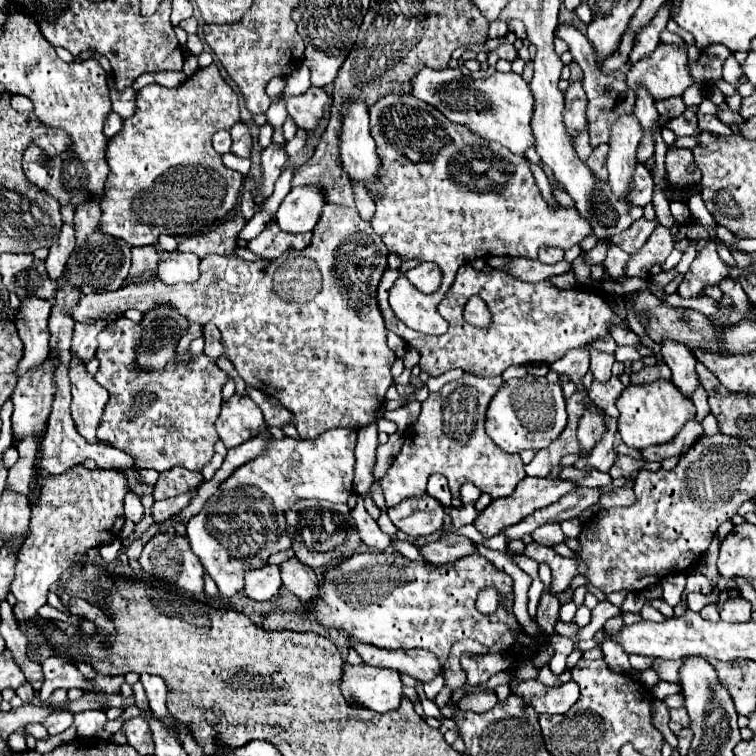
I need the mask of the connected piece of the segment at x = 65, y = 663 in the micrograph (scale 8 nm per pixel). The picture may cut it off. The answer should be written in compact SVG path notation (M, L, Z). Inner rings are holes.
M48 657L40 665L42 665L42 671L44 671L44 685L40 689L42 703L58 687L64 687L64 689L76 687L76 689L82 689L82 691L92 689L92 683L86 677L82 677L82 673L78 671L78 667L76 667L76 663L72 659Z

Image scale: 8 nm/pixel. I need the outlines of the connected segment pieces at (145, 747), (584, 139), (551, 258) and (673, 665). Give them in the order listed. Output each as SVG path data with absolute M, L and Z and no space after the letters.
M132 717L122 723L122 731L126 733L128 745L132 745L140 755L152 755L152 733L148 729L148 723L142 717Z
M584 131L582 135L580 135L580 139L578 141L574 141L576 145L576 153L578 153L578 157L582 159L582 161L586 161L588 157L590 157L590 153L592 153L592 145L590 145L590 141L588 141L588 133Z
M544 247L544 249L540 249L540 257L538 257L538 261L540 261L540 263L546 263L546 265L554 265L554 263L562 261L562 255L564 255L562 249Z
M654 659L652 669L658 673L658 677L662 681L672 681L672 683L680 685L680 665L682 665L682 661L660 661L660 659Z

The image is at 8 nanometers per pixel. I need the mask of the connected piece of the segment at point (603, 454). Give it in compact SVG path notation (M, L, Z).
M606 417L606 425L608 425L608 433L602 437L602 441L592 449L592 453L584 459L581 457L574 463L573 467L577 469L584 468L584 461L586 465L596 467L598 471L610 471L610 467L616 461L616 451L614 451L614 433L616 433L616 419Z

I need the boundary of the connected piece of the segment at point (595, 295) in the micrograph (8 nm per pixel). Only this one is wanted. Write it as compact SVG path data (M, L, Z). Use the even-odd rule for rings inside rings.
M462 265L456 273L456 281L452 283L452 287L438 305L440 315L448 321L448 331L440 337L416 333L414 329L408 329L404 323L400 323L388 305L388 293L394 281L398 279L398 273L400 271L386 269L378 287L378 305L384 315L384 323L388 325L388 331L394 331L408 345L416 347L422 353L420 369L426 371L430 377L438 377L450 369L462 369L464 373L476 377L498 377L510 365L528 365L528 363L552 365L554 361L562 359L570 349L586 347L594 339L610 337L612 325L628 329L620 313L596 289L588 287L558 289L548 279L538 283L524 283L512 279L500 269L484 273L484 271L474 271L470 265ZM472 295L480 295L490 307L492 311L490 329L480 331L470 323L464 323L462 309Z

